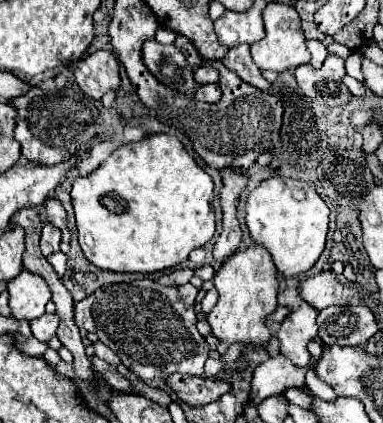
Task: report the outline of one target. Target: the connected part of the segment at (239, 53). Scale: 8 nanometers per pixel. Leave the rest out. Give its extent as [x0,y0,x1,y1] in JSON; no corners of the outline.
[222,45,270,91]

